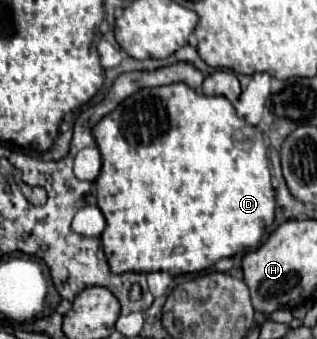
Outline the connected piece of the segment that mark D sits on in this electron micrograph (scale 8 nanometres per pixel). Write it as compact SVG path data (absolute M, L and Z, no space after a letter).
M171 83L163 87L147 87L131 97L127 97L115 111L105 115L95 127L93 137L97 141L97 147L101 151L101 173L95 179L97 189L97 205L105 215L107 227L101 235L101 245L107 257L107 263L113 273L151 273L151 271L167 271L171 275L185 275L185 273L199 273L215 265L223 257L233 257L245 249L253 249L259 245L265 227L273 223L275 215L275 191L271 187L271 175L269 175L269 161L267 161L267 149L263 143L263 135L257 127L249 125L245 119L239 119L235 113L235 107L223 99L223 97L207 97L199 95L185 83Z

